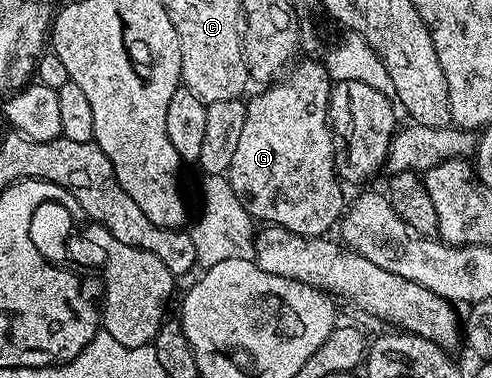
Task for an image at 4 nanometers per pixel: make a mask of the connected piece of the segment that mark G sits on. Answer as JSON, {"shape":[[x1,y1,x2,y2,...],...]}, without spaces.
{"shape":[[298,61,276,84,262,89,265,91,258,98,248,99,243,132,239,136,239,145,235,148,235,156,231,159,227,177,235,196,239,196,243,208,247,208,253,220,261,224,282,226,301,234,304,238,320,238,328,235,329,229,332,226,334,229,340,221,347,206,347,198,341,195,342,183,338,179,337,168,333,165,333,128,329,121,329,73,320,61,300,62]]}

